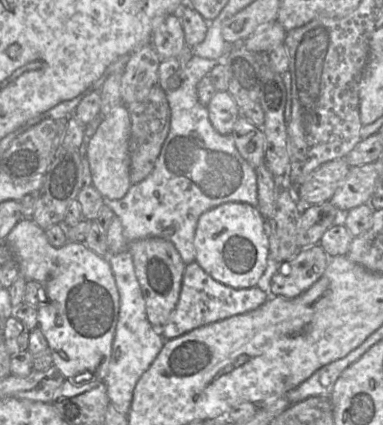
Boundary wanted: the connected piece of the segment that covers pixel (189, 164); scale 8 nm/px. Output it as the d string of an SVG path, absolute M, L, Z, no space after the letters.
M194 55L191 60L186 64L185 68L181 72L181 85L175 89L166 93L166 98L171 110L171 120L170 120L170 130L168 135L162 145L160 154L156 160L154 169L152 172L141 182L137 184L132 184L129 188L126 195L119 200L108 200L104 198L104 204L107 205L115 215L120 219L123 227L123 235L128 242L134 242L136 240L145 239L145 238L162 238L170 241L178 251L182 261L185 265L190 264L196 259L196 251L194 248L194 236L196 231L196 226L198 223L199 217L206 211L226 202L243 202L248 203L254 207L258 208L258 193L257 193L257 174L253 167L241 157L239 154L234 139L231 134L221 135L218 133L212 126L209 117L207 106L202 105L197 96L197 84L198 82L208 75L212 68L218 64L218 60L201 58Z

